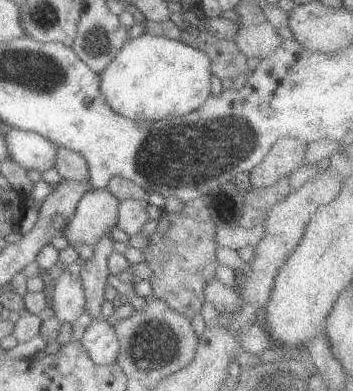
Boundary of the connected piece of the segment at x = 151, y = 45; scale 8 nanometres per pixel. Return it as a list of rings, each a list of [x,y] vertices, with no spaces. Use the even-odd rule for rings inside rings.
[[[142,33],[128,39],[98,74],[99,91],[109,109],[130,120],[182,116],[210,96],[209,58],[205,52],[176,39]]]

